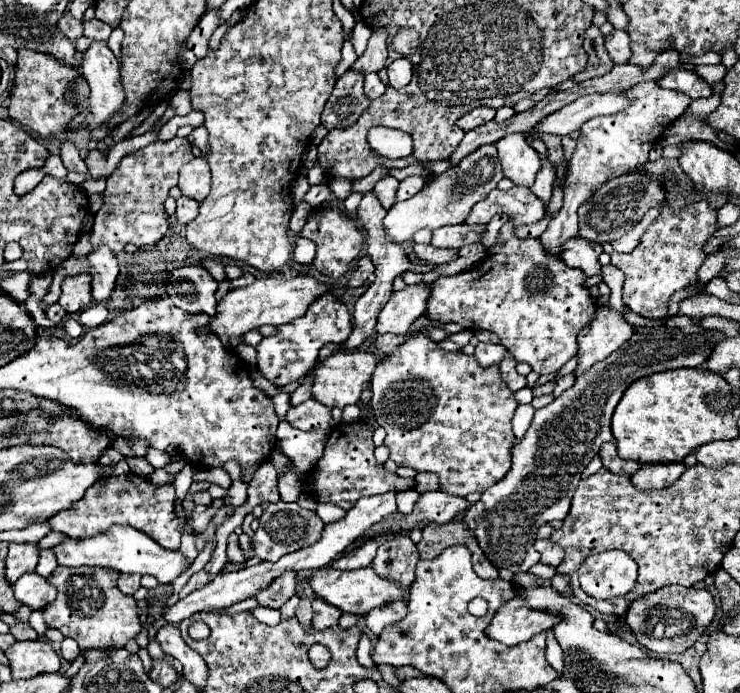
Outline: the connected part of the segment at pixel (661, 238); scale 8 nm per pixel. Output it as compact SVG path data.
M708 201L692 203L682 211L670 211L670 207L662 205L660 217L646 229L632 253L612 253L612 263L626 275L622 289L624 305L642 317L662 319L668 313L668 299L672 293L684 287L698 287L700 293L704 293L704 285L698 281L698 269L708 257L702 247L714 231L716 211L710 209Z

